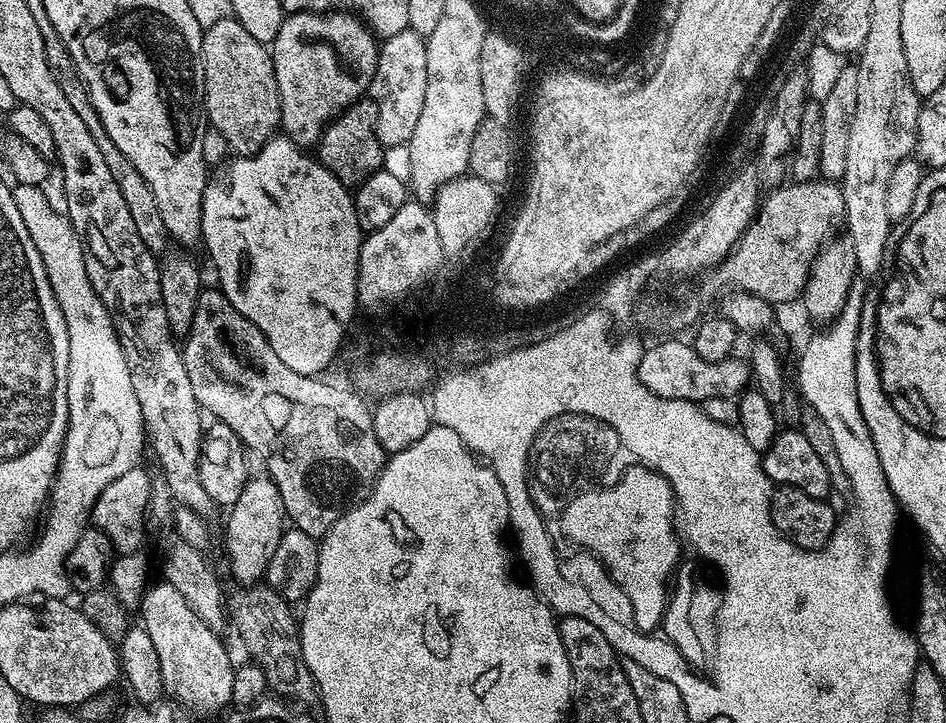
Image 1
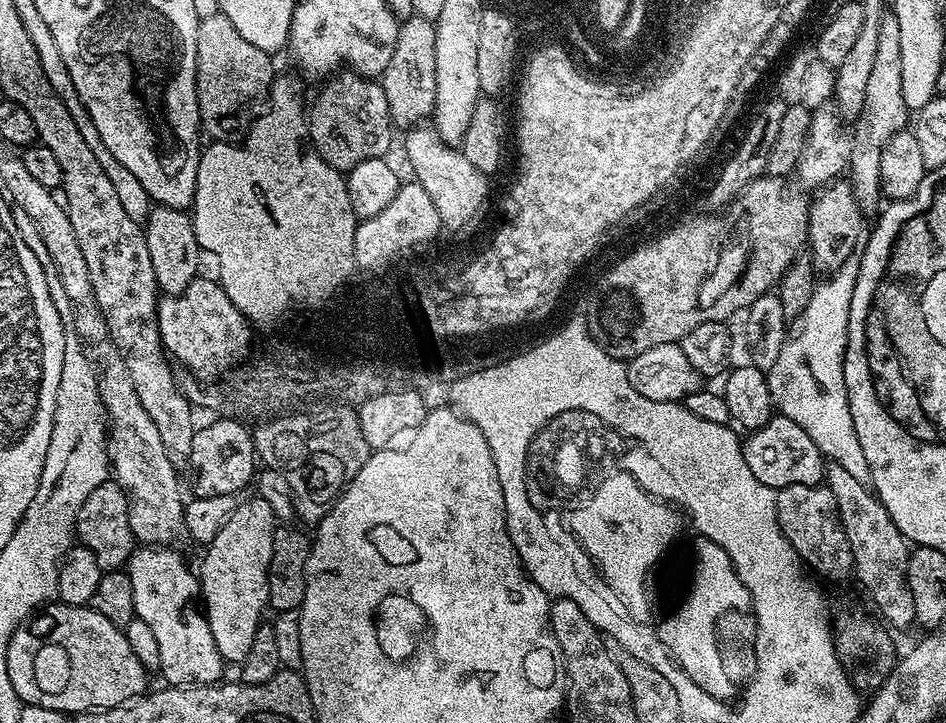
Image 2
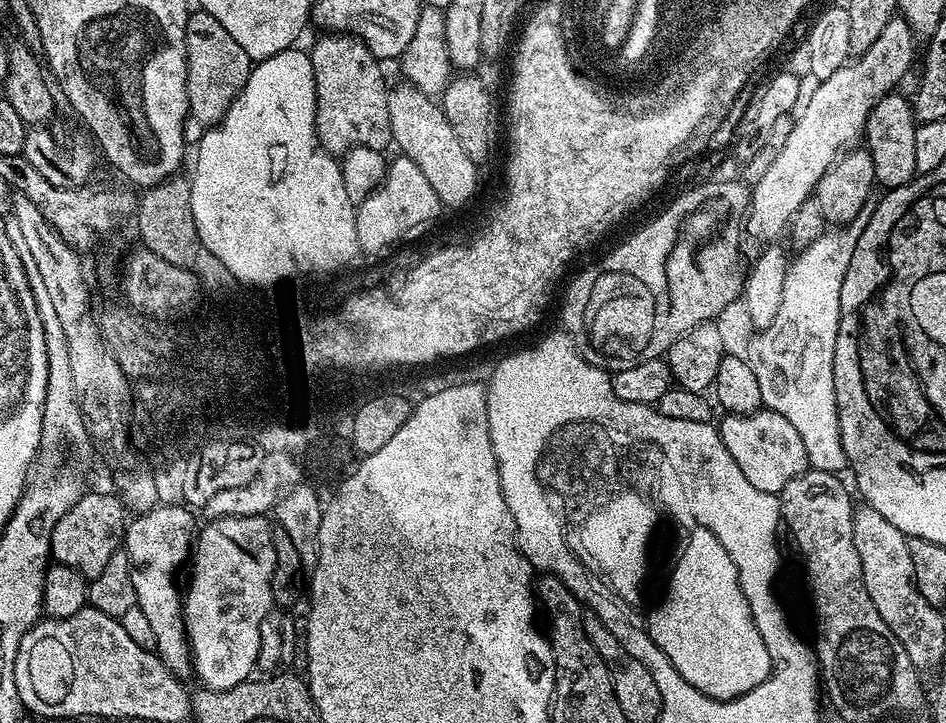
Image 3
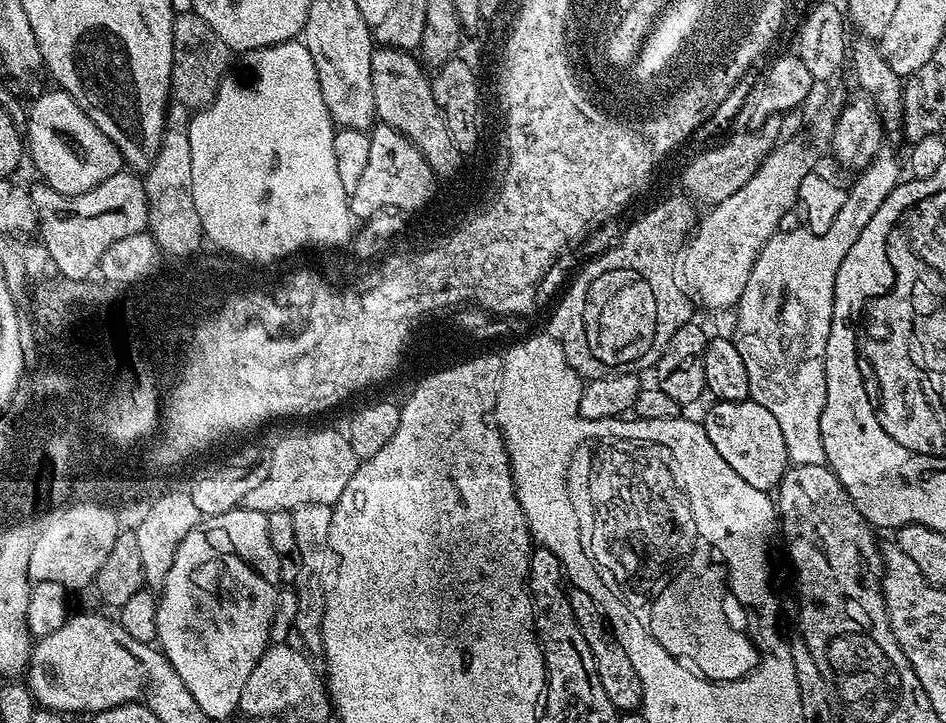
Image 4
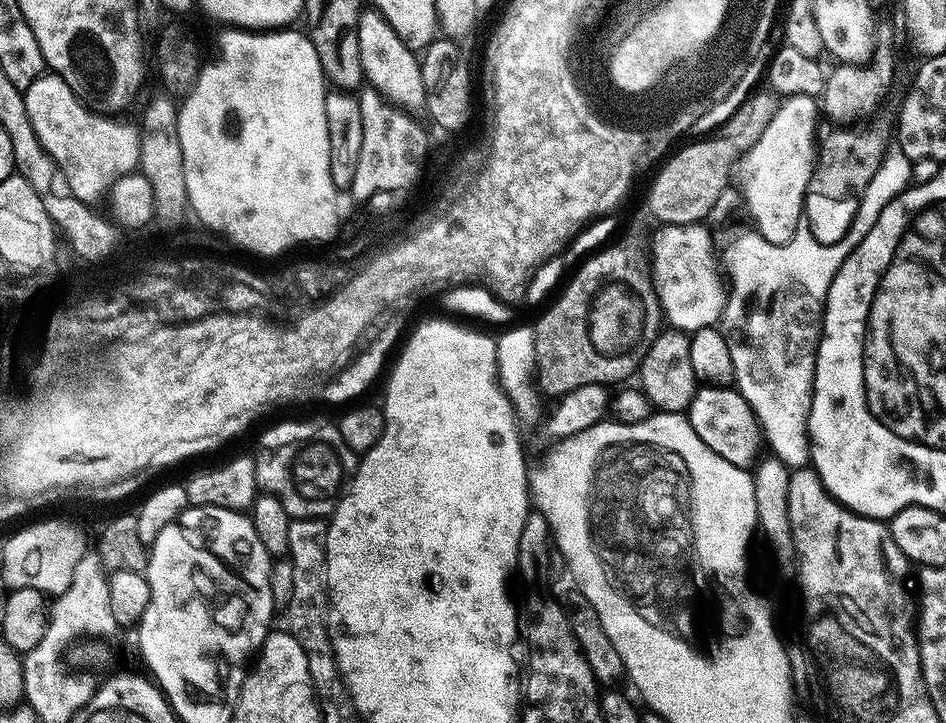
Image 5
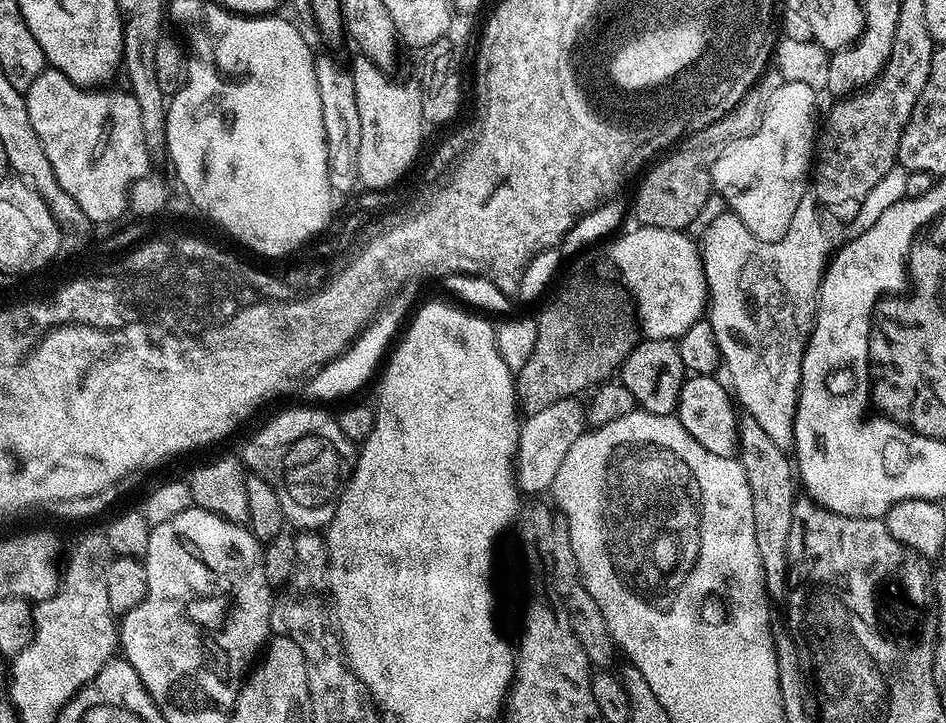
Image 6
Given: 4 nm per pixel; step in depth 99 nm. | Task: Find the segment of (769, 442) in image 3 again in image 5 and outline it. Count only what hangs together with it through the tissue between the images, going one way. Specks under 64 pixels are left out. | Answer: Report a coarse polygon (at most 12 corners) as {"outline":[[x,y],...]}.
{"outline":[[697,387],[694,434],[726,462],[751,469],[762,429],[735,387]]}

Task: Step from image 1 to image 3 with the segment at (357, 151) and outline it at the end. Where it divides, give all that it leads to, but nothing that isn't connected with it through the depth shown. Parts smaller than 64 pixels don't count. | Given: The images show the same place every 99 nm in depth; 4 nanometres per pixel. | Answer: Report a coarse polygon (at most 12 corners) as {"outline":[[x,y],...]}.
{"outline":[[351,34],[310,48],[316,133],[343,157],[392,144],[389,81]]}

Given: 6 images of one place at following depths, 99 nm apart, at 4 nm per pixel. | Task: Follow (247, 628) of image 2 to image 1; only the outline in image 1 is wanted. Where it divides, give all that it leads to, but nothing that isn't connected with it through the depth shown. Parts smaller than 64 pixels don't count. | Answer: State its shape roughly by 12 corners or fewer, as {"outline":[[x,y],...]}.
{"outline":[[267,475],[227,512],[224,548],[241,585],[265,575],[286,527]]}

